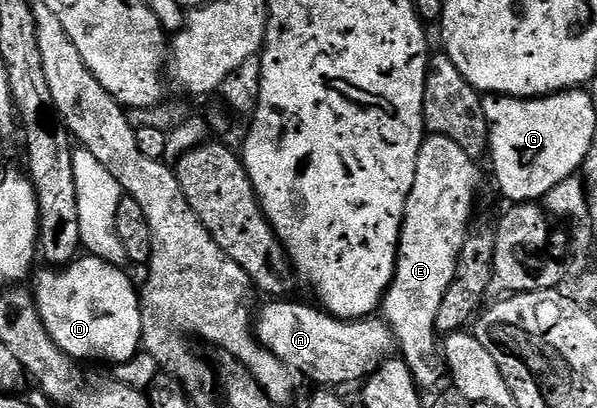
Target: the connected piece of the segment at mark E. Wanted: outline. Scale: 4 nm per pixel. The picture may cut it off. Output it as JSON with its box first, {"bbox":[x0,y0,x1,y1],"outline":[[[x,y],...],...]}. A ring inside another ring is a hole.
{"bbox":[382,136,480,391],"outline":[[[425,136],[418,151],[414,187],[410,187],[404,208],[396,273],[382,302],[382,317],[392,328],[399,356],[408,364],[417,385],[424,391],[439,379],[440,373],[442,377],[442,361],[437,346],[436,349],[432,346],[432,337],[436,333],[438,306],[442,304],[442,295],[446,295],[446,287],[450,287],[454,279],[462,243],[473,224],[472,204],[480,185],[480,169],[476,165],[479,164],[466,155],[454,139]]]}

